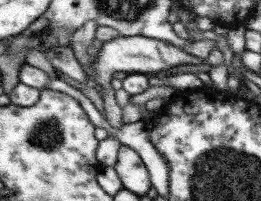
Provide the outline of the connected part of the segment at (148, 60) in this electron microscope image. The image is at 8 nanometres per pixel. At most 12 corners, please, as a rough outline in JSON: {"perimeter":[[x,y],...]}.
{"perimeter":[[138,35],[97,44],[91,87],[104,89],[106,120],[120,130],[114,73],[160,75],[204,62]]}

